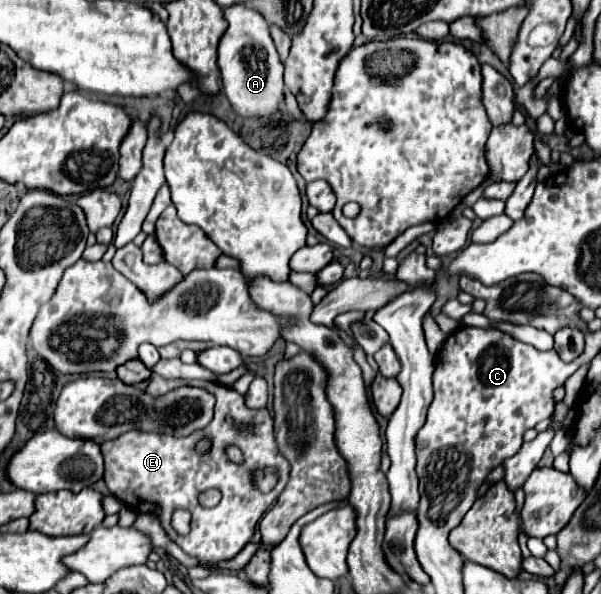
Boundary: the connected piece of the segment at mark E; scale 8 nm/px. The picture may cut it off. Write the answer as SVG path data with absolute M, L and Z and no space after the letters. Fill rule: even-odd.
M196 382L196 386L208 390L216 396L214 420L206 430L198 430L186 438L170 438L164 434L146 434L146 432L126 432L114 440L102 444L104 454L104 482L116 500L128 506L134 512L150 512L156 514L168 532L168 536L190 556L200 560L218 562L234 558L254 536L256 524L266 514L266 510L276 502L278 494L284 490L290 474L290 464L278 454L272 416L266 408L250 410L244 404L244 396L240 396L234 388L218 384L218 382ZM232 416L236 422L254 422L252 434L242 434L234 426L226 422ZM200 440L210 442L210 450L198 452L196 444ZM234 444L242 450L244 462L234 464L226 456L226 448ZM264 468L278 470L278 484L268 494L258 494L254 486L254 474ZM218 488L222 492L222 500L214 508L202 508L198 496L204 490ZM174 510L188 510L192 514L190 532L186 536L178 534L172 528L172 512Z

